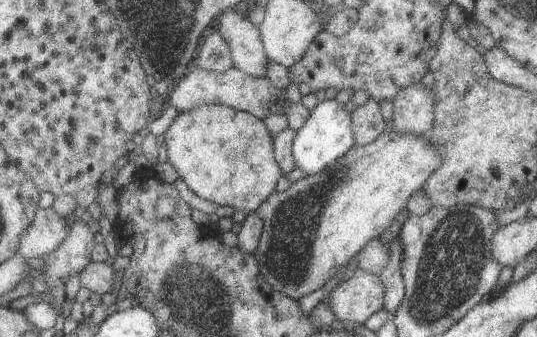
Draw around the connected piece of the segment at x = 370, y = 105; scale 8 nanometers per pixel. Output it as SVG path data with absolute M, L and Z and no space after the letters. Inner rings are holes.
M369 98L351 113L355 143L366 145L372 143L386 130L386 121L382 116L379 103L374 98Z

